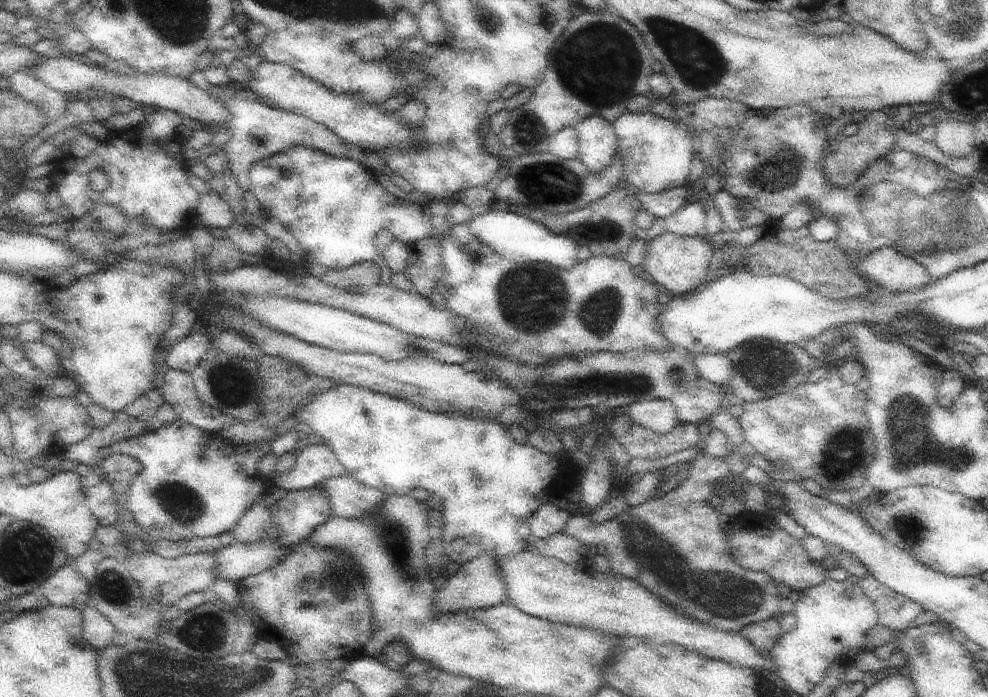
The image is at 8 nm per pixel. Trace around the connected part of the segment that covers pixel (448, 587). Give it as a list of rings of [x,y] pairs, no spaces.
[[[481,550],[472,560],[459,565],[457,573],[449,576],[448,581],[440,585],[440,590],[435,598],[435,612],[454,614],[456,611],[489,609],[509,602],[507,586],[501,575],[499,564],[492,553]]]

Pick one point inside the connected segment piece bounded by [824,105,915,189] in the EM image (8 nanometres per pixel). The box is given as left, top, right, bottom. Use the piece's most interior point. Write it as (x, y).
(855, 154)

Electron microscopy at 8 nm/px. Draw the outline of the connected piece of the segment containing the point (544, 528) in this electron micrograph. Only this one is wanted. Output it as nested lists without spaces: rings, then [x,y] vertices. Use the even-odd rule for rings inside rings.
[[[546,501],[536,509],[530,519],[531,534],[541,539],[550,538],[556,533],[562,533],[570,519],[570,512]]]

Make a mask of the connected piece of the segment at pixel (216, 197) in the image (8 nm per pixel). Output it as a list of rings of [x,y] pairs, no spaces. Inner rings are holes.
[[[218,193],[201,194],[197,204],[200,222],[208,228],[218,227],[226,230],[233,223],[233,213],[230,211],[228,200],[224,200]]]

